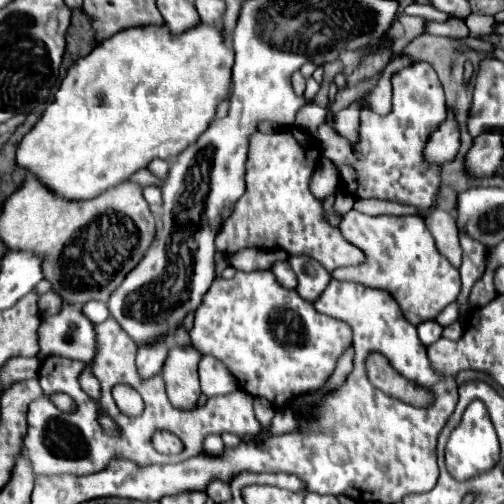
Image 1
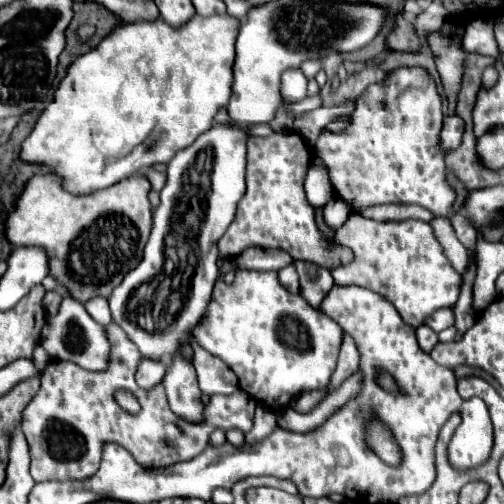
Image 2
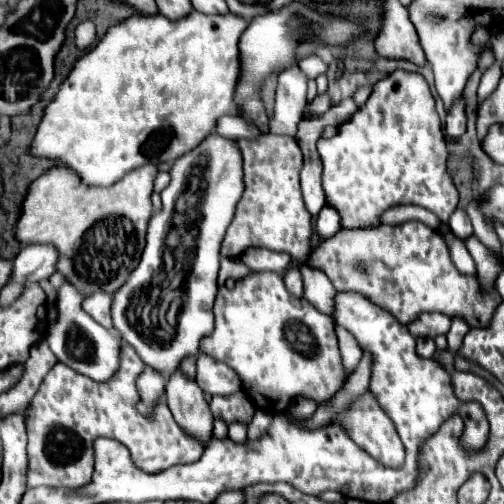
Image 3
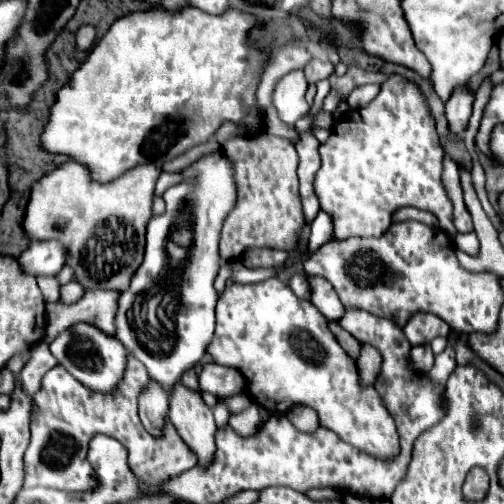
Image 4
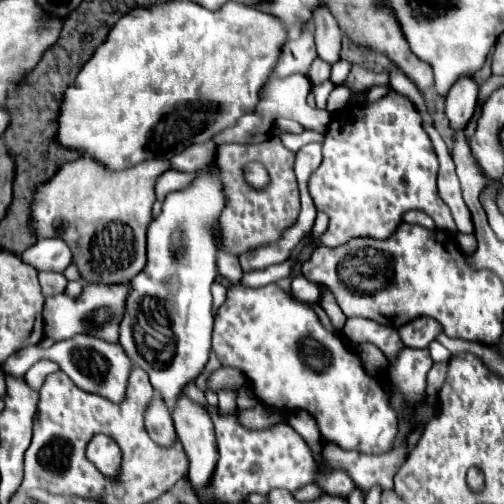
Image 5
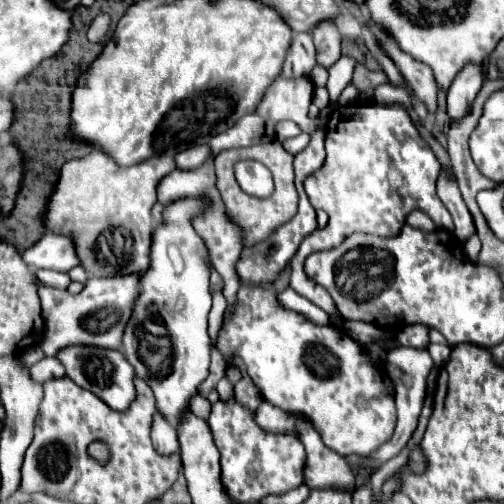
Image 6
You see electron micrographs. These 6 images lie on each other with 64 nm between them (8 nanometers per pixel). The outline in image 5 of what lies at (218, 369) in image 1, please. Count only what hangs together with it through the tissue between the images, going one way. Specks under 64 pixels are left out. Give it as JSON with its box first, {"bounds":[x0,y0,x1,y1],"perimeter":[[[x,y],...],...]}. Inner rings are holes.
{"bounds":[206,368,246,392],"perimeter":[[[220,368],[208,376],[206,384],[208,384],[208,390],[212,392],[218,392],[218,390],[238,392],[246,384],[246,376],[236,368]]]}

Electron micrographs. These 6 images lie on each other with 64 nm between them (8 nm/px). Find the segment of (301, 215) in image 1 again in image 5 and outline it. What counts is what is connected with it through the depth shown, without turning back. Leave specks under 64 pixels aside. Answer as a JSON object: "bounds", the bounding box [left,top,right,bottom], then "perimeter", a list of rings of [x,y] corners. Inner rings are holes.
{"bounds":[216,138,300,256],"perimeter":[[[278,138],[264,140],[260,144],[220,144],[218,146],[218,156],[216,164],[222,170],[222,180],[228,196],[228,204],[220,216],[220,226],[222,226],[222,250],[230,252],[234,256],[244,254],[246,250],[276,242],[282,238],[284,230],[296,222],[296,216],[300,212],[300,196],[296,188],[296,176],[292,172],[294,164],[294,152],[288,150]],[[250,162],[260,162],[268,176],[270,182],[266,188],[252,188],[242,170]]]}

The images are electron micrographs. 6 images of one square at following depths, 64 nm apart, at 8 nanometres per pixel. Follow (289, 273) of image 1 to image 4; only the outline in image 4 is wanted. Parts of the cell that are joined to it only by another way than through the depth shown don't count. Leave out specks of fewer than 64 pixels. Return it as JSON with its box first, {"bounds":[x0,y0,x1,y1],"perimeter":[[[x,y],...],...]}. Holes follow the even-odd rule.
{"bounds":[288,276,310,298],"perimeter":[[[292,276],[290,280],[288,280],[288,286],[290,286],[290,290],[298,296],[298,298],[310,298],[310,290],[308,290],[308,282],[306,282],[306,278],[304,276]]]}

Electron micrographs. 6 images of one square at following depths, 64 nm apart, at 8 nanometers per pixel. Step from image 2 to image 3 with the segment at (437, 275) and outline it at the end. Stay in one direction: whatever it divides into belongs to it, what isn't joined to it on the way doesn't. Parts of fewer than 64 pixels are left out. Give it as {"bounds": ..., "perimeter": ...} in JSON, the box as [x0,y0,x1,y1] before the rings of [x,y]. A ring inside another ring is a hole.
{"bounds":[310,222,500,328],"perimeter":[[[420,222],[356,230],[342,228],[312,252],[310,266],[324,270],[338,292],[354,290],[366,294],[390,310],[402,324],[410,324],[424,312],[442,312],[464,316],[472,328],[486,326],[500,304],[496,288],[482,294],[476,276],[464,276],[456,270],[442,236]]]}

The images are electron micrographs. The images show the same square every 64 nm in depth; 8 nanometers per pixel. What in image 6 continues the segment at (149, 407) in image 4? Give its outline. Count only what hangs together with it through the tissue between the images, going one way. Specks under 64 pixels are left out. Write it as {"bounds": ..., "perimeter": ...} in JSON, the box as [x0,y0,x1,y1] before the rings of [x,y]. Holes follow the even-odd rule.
{"bounds":[152,412,178,454],"perimeter":[[[160,412],[152,420],[152,444],[160,454],[172,454],[178,448],[178,434],[174,424],[168,424]]]}

